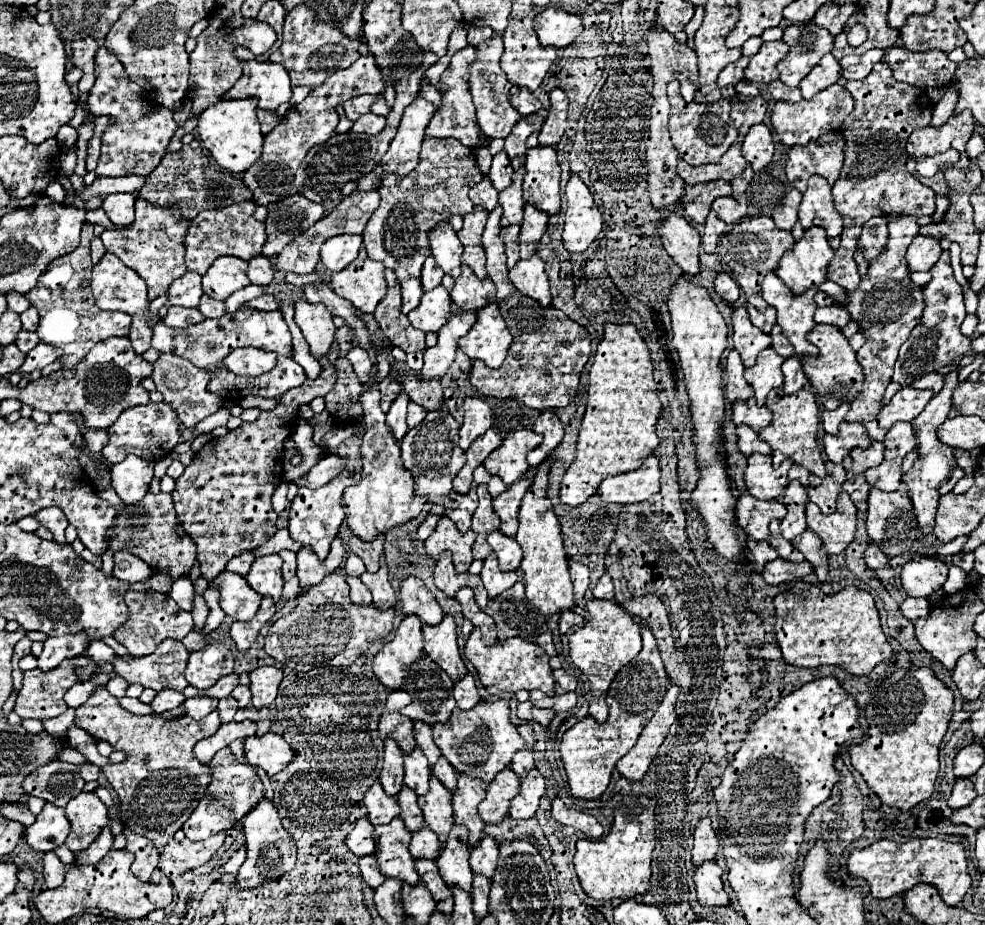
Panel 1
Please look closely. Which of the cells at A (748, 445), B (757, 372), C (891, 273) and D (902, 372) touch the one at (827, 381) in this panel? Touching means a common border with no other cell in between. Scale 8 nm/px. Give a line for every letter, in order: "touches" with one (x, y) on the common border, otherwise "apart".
A: apart
B: apart
C: touches (863, 377)
D: apart

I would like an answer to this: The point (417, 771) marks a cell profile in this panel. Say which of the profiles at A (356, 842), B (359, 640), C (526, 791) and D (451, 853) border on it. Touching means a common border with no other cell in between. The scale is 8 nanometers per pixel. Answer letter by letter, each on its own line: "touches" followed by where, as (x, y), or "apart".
A: apart
B: apart
C: apart
D: apart

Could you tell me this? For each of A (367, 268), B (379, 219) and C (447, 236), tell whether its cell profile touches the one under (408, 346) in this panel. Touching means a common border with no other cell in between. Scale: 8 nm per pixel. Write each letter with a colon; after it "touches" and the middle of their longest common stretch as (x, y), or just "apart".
A: touches (385, 292)
B: touches (400, 288)
C: apart

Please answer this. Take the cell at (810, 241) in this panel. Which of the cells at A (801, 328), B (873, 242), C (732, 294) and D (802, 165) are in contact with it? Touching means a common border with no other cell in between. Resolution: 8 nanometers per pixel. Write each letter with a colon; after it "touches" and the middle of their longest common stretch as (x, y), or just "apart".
A: touches (789, 288)
B: apart
C: apart
D: apart

